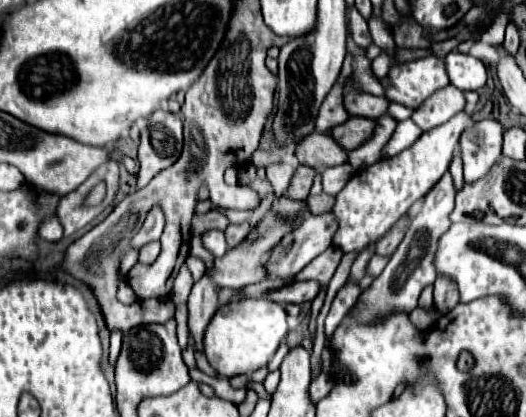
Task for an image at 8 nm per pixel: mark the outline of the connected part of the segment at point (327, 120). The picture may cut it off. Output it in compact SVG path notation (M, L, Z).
M339 77L335 87L329 91L327 99L321 103L319 115L317 115L317 121L315 121L315 131L327 133L327 131L331 131L331 127L341 125L343 121L349 119L349 115L343 107L343 81L345 79Z

